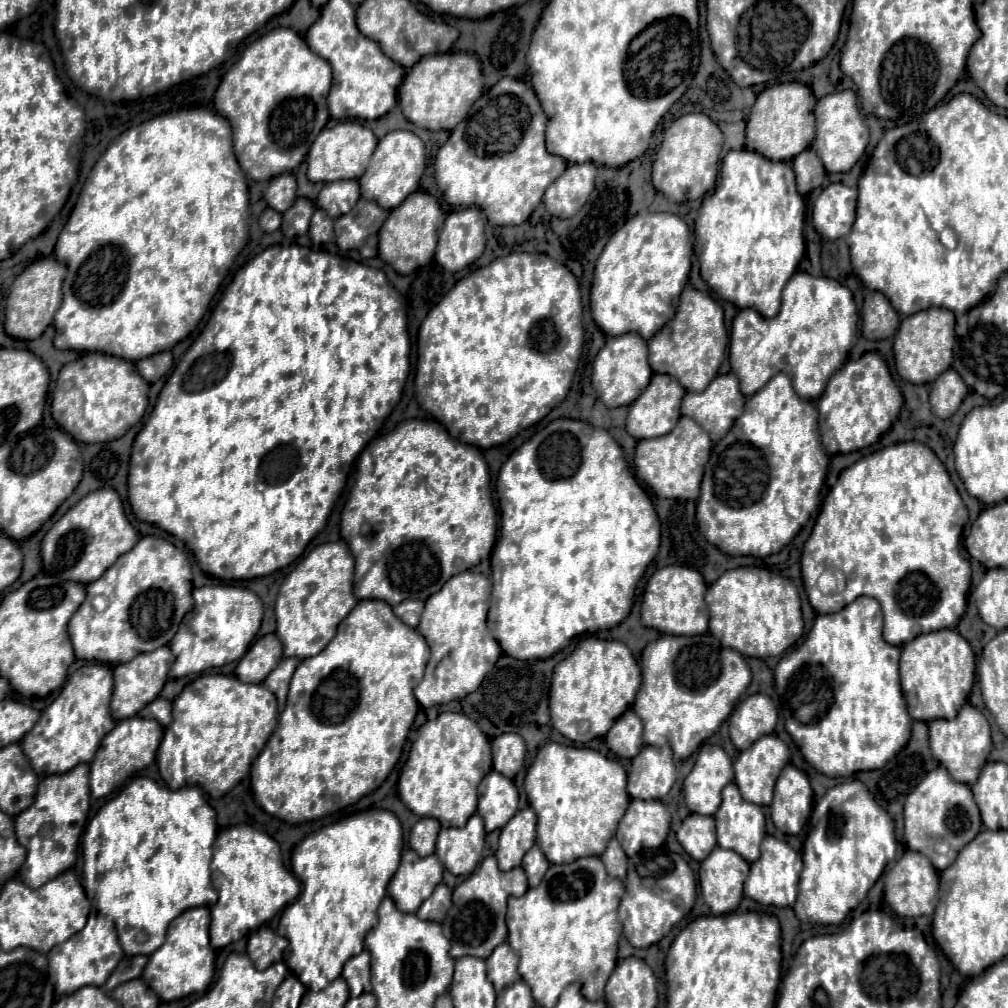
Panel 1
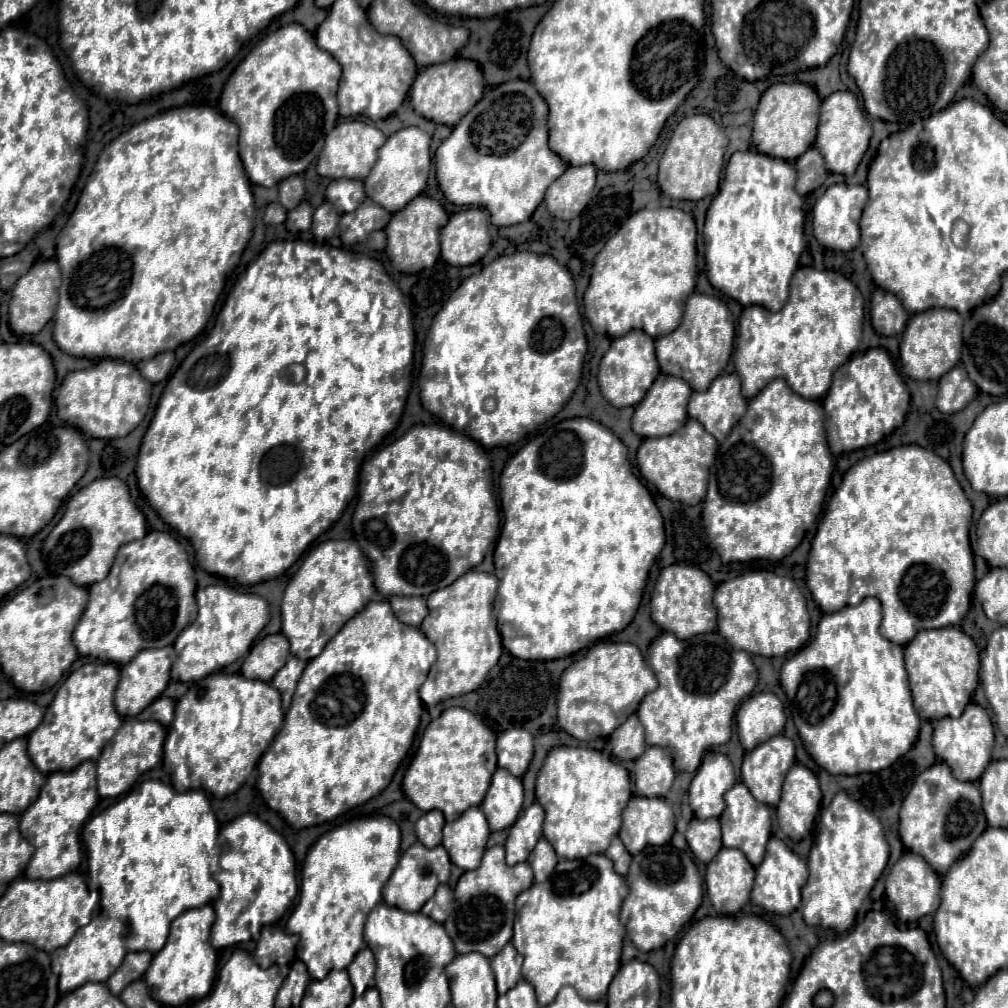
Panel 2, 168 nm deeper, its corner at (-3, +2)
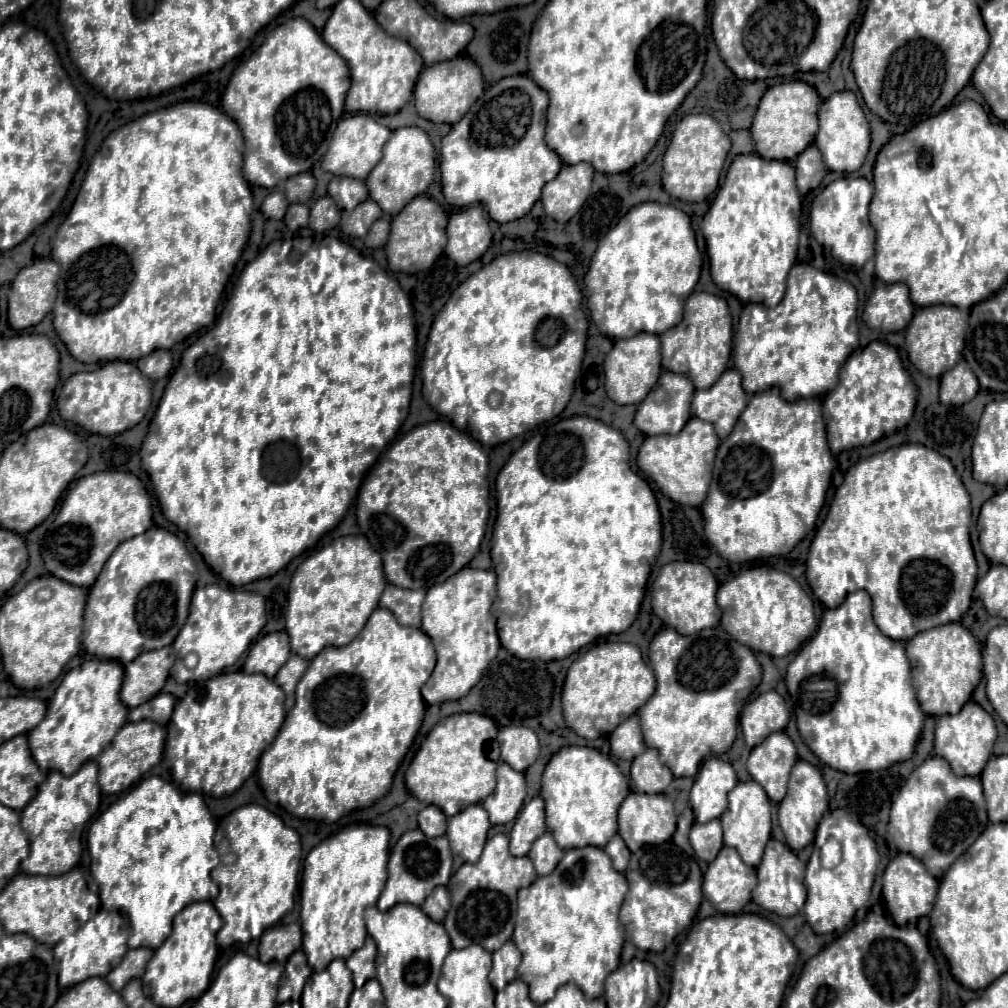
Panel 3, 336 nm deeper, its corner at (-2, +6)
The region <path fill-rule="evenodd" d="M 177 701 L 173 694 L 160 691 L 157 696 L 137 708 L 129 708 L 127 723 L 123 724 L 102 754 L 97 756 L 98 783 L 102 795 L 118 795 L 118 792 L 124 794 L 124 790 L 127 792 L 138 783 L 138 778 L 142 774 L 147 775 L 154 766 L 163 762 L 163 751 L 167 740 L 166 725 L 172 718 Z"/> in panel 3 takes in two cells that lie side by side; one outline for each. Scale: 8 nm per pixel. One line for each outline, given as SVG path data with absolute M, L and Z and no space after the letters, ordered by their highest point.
M160 691L157 696L147 700L144 704L140 704L137 708L129 708L127 721L139 722L141 720L151 720L155 724L160 724L166 728L170 718L172 718L172 712L174 712L177 701L178 699L173 694Z
M141 720L139 722L129 722L123 724L122 728L113 738L111 744L97 756L98 783L102 795L114 795L118 792L125 793L133 785L138 783L138 778L148 772L159 763L163 762L163 751L166 743L165 727L155 724L151 720Z

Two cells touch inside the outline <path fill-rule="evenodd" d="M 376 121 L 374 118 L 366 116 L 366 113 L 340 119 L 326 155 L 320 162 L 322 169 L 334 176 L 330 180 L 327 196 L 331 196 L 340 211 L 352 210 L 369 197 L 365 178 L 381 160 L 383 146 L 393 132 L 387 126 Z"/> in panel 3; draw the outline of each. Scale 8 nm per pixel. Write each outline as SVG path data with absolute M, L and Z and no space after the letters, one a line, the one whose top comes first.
M366 113L340 119L326 155L320 162L322 169L330 172L333 176L345 176L365 181L365 178L381 160L383 146L393 132L387 126L376 121L374 118L366 116Z
M334 176L329 183L327 196L331 196L340 211L352 210L369 197L365 181L345 176Z

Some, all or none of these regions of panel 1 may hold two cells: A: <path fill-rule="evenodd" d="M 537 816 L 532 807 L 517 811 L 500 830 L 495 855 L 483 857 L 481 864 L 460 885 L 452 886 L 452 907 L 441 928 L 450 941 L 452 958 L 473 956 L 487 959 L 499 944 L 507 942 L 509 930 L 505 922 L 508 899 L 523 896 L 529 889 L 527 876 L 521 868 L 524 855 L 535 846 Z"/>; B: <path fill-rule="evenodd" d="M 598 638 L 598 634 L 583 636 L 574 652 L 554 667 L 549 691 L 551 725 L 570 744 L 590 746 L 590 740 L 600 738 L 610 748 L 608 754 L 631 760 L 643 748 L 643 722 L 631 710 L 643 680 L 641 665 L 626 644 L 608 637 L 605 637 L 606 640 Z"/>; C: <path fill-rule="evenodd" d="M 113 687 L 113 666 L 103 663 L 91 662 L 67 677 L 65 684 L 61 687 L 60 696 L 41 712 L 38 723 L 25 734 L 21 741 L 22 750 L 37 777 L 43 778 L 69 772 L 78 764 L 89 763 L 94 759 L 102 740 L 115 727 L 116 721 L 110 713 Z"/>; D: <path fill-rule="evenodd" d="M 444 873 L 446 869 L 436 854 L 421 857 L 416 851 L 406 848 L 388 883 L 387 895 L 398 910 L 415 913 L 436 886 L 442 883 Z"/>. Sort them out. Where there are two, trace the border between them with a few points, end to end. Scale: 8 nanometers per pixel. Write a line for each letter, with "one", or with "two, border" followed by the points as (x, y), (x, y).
A: two, border (495, 855), (497, 865), (503, 870), (511, 867), (520, 867)
B: two, border (630, 709), (628, 708), (614, 721), (603, 739)
C: one
D: one

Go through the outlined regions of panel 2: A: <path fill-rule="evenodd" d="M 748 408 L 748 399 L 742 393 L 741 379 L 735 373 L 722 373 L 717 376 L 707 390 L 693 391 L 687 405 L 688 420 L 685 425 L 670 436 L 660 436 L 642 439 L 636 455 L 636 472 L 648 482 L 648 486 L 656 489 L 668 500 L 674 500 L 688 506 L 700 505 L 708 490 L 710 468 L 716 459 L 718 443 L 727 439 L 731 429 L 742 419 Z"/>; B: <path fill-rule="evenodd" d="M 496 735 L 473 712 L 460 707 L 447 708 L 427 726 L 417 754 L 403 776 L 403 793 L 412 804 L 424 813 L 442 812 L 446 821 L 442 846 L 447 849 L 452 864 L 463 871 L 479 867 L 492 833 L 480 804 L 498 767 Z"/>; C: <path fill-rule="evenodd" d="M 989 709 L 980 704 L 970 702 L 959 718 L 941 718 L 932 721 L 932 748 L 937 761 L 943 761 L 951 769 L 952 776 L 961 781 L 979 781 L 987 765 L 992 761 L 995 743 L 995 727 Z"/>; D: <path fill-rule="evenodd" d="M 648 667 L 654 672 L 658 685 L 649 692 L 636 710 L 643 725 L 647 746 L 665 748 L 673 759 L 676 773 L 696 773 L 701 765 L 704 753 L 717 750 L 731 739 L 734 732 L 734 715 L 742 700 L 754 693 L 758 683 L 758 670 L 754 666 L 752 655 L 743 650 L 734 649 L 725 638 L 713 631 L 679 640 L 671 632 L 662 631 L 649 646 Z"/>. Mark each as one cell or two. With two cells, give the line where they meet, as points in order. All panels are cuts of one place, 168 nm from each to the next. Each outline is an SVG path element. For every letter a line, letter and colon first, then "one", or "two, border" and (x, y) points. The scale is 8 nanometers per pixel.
A: two, border (688, 418), (696, 419), (717, 443)
B: two, border (479, 807), (473, 805), (458, 817), (446, 823)
C: one
D: one

